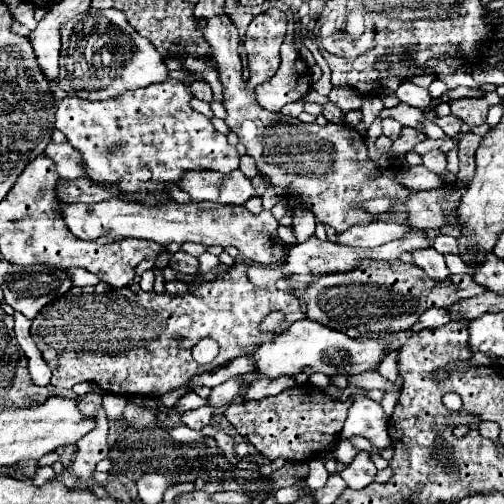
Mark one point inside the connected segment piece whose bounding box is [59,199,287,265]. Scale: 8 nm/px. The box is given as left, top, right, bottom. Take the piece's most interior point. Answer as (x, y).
(256, 237)

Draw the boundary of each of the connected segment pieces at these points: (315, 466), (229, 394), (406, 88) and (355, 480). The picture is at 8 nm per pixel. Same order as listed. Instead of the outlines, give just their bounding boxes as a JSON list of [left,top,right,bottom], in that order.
[[307,459,329,489],[207,377,245,407],[395,83,431,109],[341,451,377,489]]

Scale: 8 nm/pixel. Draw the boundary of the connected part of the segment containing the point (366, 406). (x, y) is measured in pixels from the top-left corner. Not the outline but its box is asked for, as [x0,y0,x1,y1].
[341,395,391,449]

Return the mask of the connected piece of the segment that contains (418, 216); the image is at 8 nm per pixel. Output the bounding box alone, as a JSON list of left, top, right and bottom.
[407,187,447,229]

